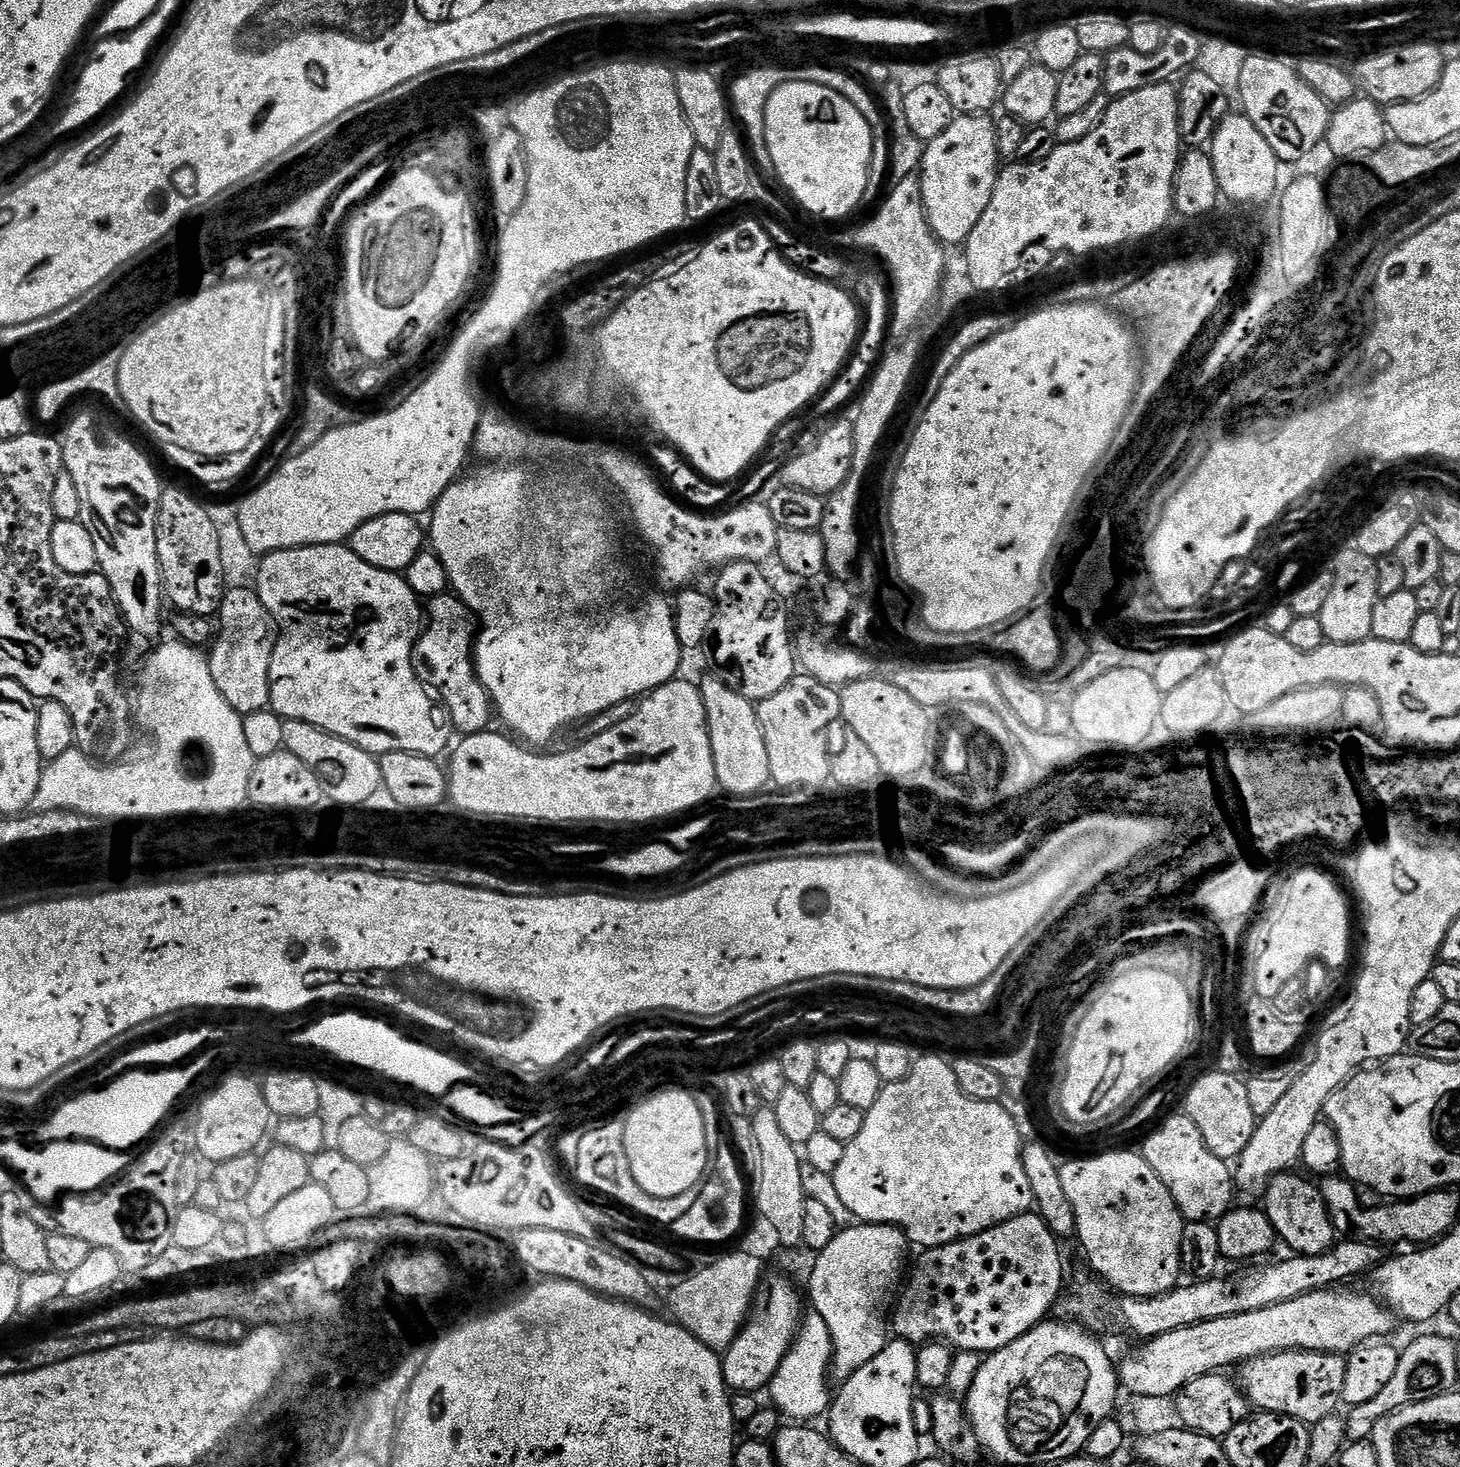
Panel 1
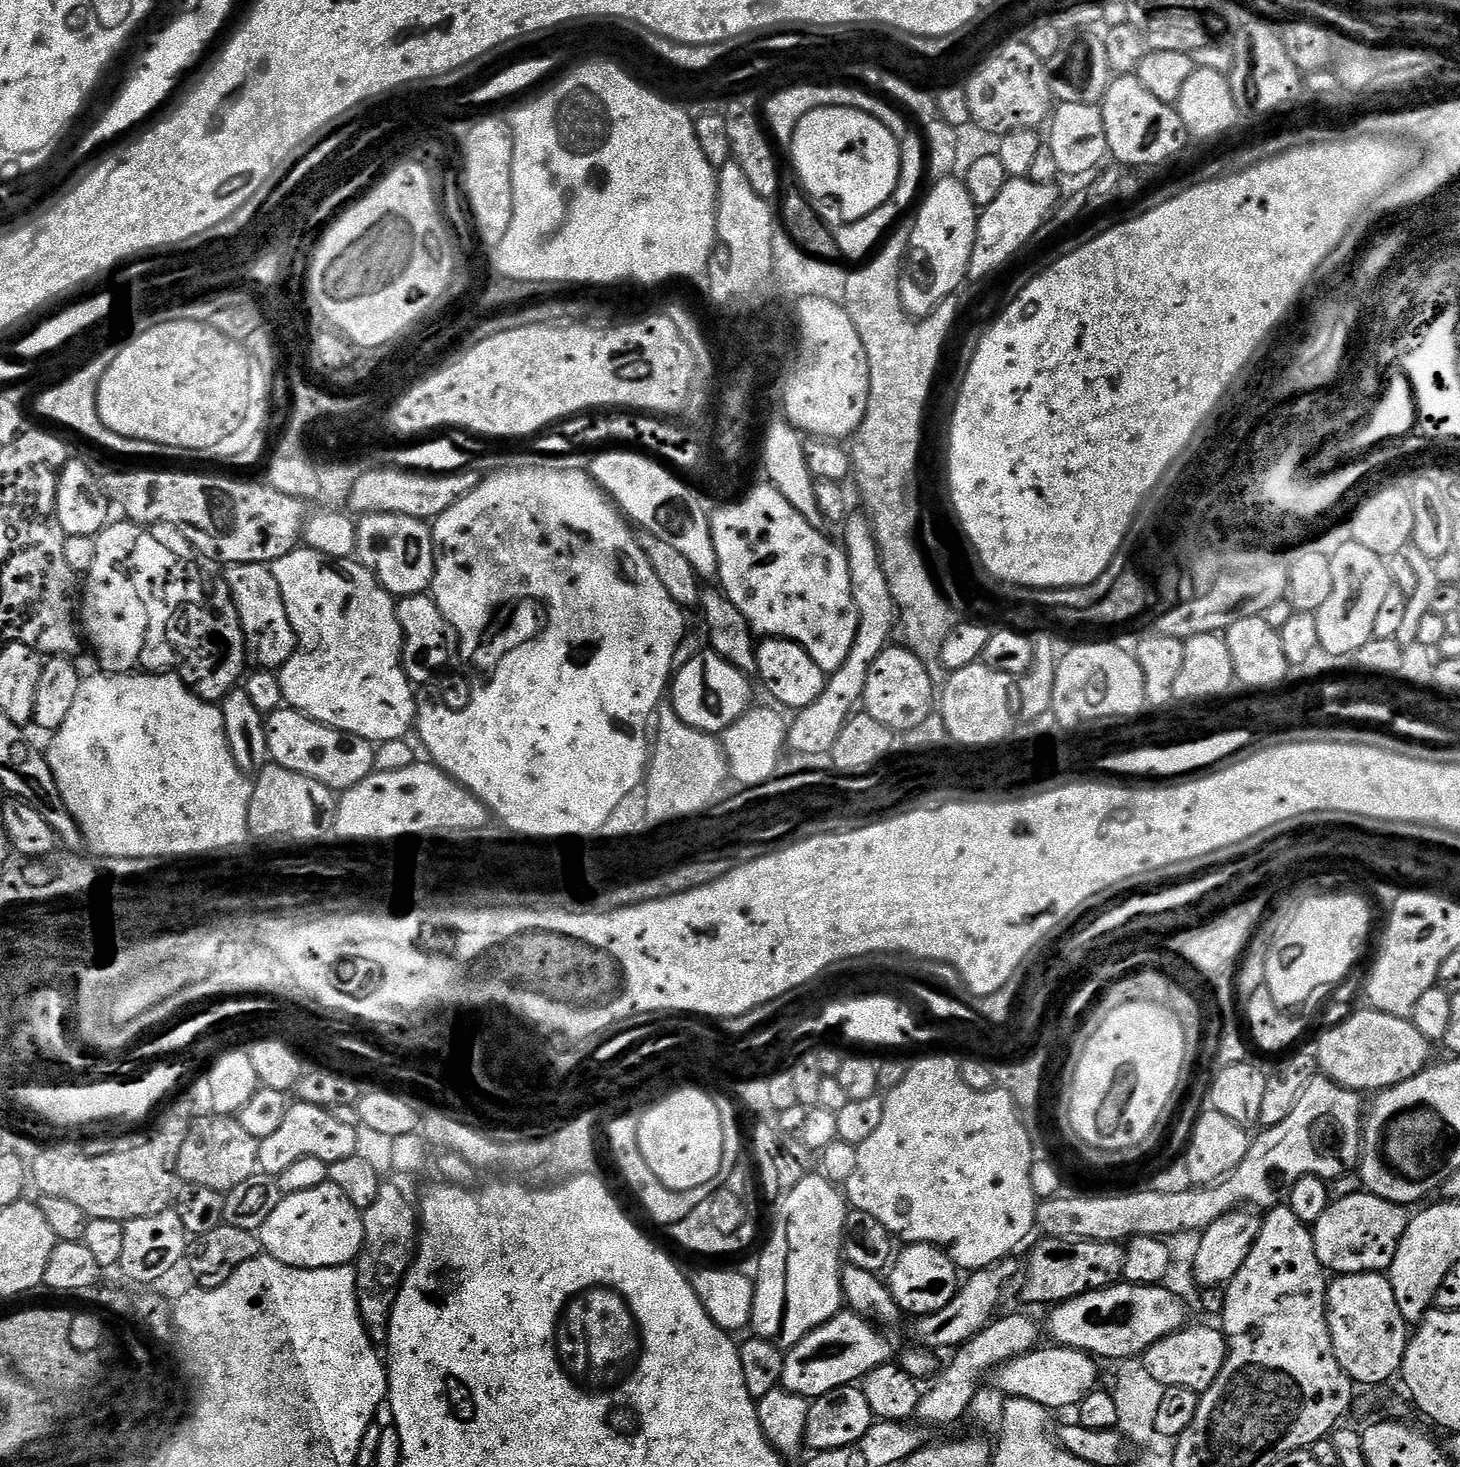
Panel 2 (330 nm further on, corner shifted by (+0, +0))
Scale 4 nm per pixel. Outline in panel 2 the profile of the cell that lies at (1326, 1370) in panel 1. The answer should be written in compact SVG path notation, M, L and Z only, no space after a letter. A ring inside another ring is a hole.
M1194 1324L1179 1328L1174 1334L1154 1342L1154 1346L1144 1351L1142 1361L1147 1373L1165 1389L1189 1388L1203 1394L1222 1370L1228 1356L1223 1331L1219 1327L1207 1328L1204 1324Z

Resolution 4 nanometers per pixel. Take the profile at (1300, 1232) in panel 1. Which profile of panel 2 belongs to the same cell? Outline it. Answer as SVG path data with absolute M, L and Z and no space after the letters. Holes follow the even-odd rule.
M1357 1190L1353 1196L1333 1199L1326 1214L1312 1228L1318 1262L1329 1273L1342 1276L1359 1272L1387 1273L1394 1254L1398 1254L1398 1242L1402 1242L1409 1219L1410 1212L1405 1205L1383 1200L1371 1192Z

